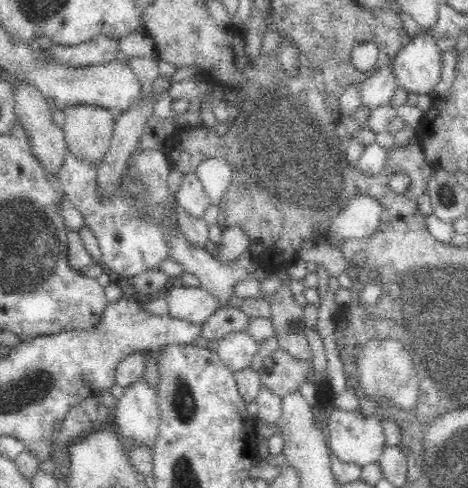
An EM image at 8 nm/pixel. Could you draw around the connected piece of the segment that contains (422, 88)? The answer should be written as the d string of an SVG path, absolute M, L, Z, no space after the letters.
M421 30L394 56L392 67L397 86L407 94L431 94L441 79L442 53L432 31Z

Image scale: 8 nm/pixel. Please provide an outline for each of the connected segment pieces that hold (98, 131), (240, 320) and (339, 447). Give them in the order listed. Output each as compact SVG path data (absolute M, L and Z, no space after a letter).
M68 105L63 108L63 111L65 121L62 129L68 152L72 153L74 157L94 161L94 163L100 162L110 148L116 116L109 109L94 105Z
M238 308L218 309L202 324L202 336L208 341L219 341L226 334L234 331L244 331L246 328L246 319L244 311Z
M332 410L324 422L330 454L343 464L357 465L362 468L378 463L388 446L386 422L376 416L366 416L358 411Z

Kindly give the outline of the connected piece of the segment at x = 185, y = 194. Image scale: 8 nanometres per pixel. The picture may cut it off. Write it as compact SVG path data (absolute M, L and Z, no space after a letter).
M196 172L184 174L176 197L180 207L192 218L203 218L211 205Z

